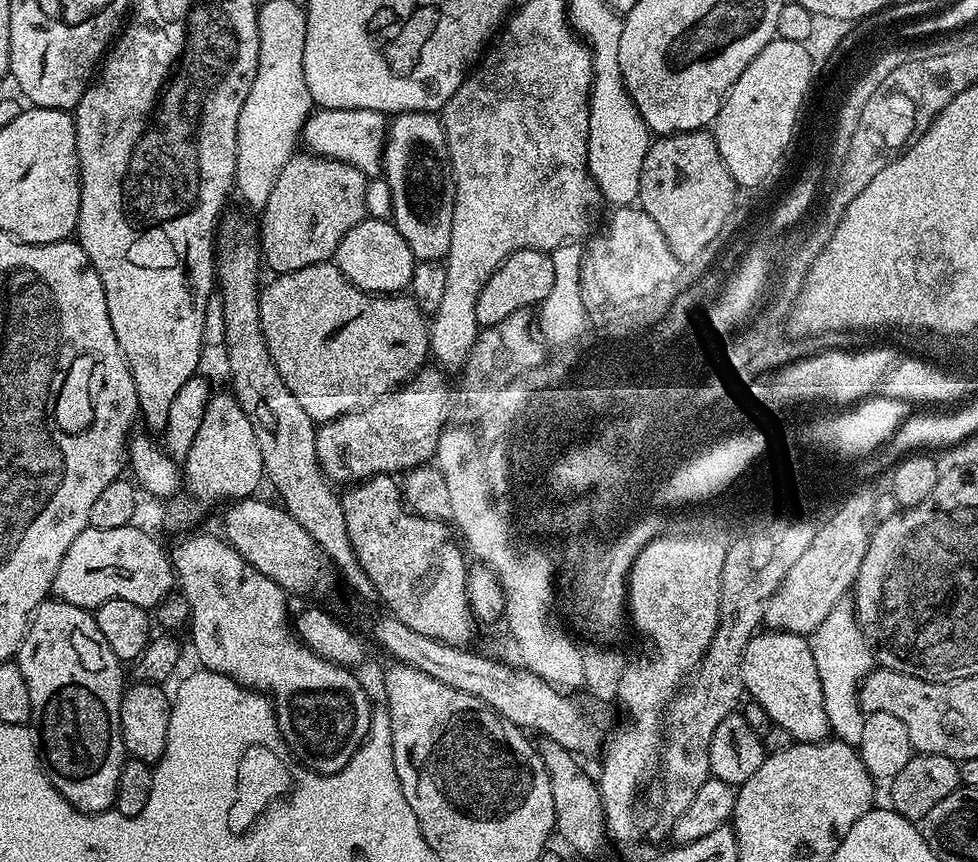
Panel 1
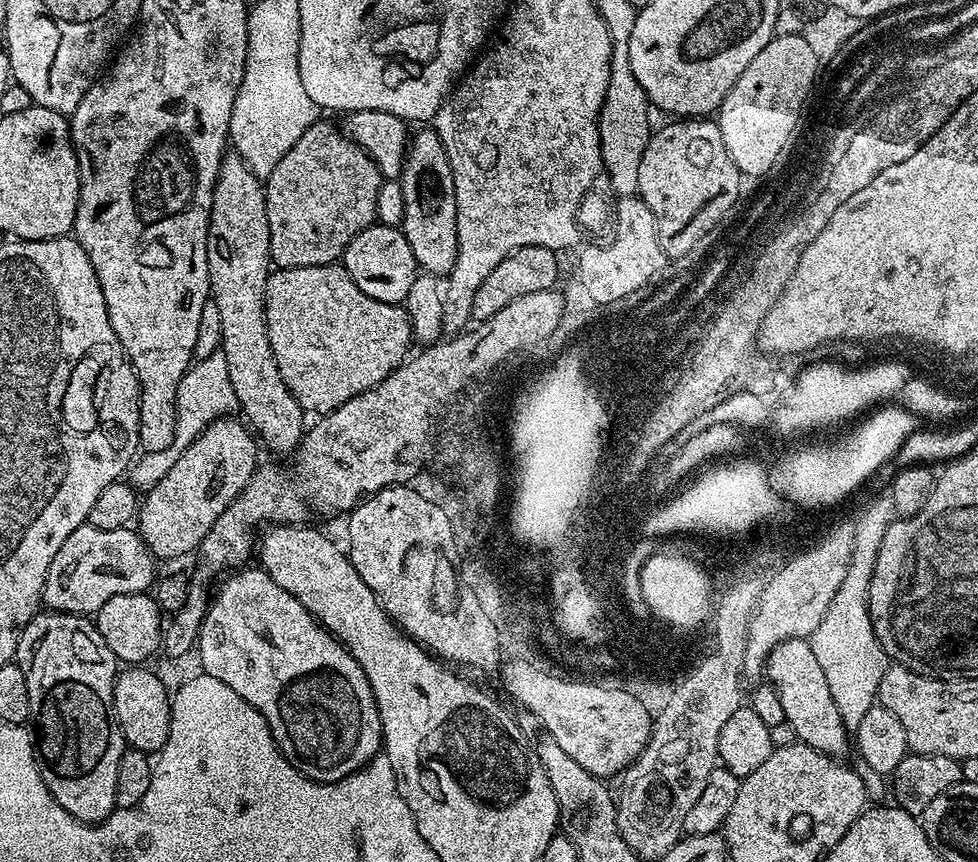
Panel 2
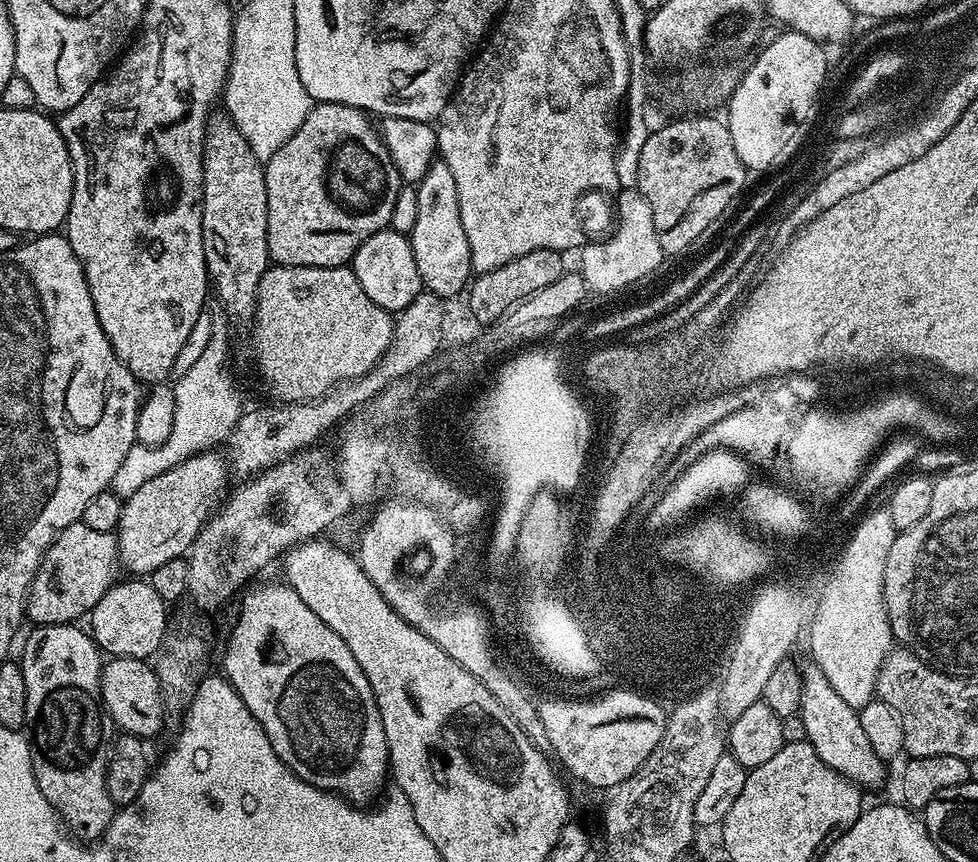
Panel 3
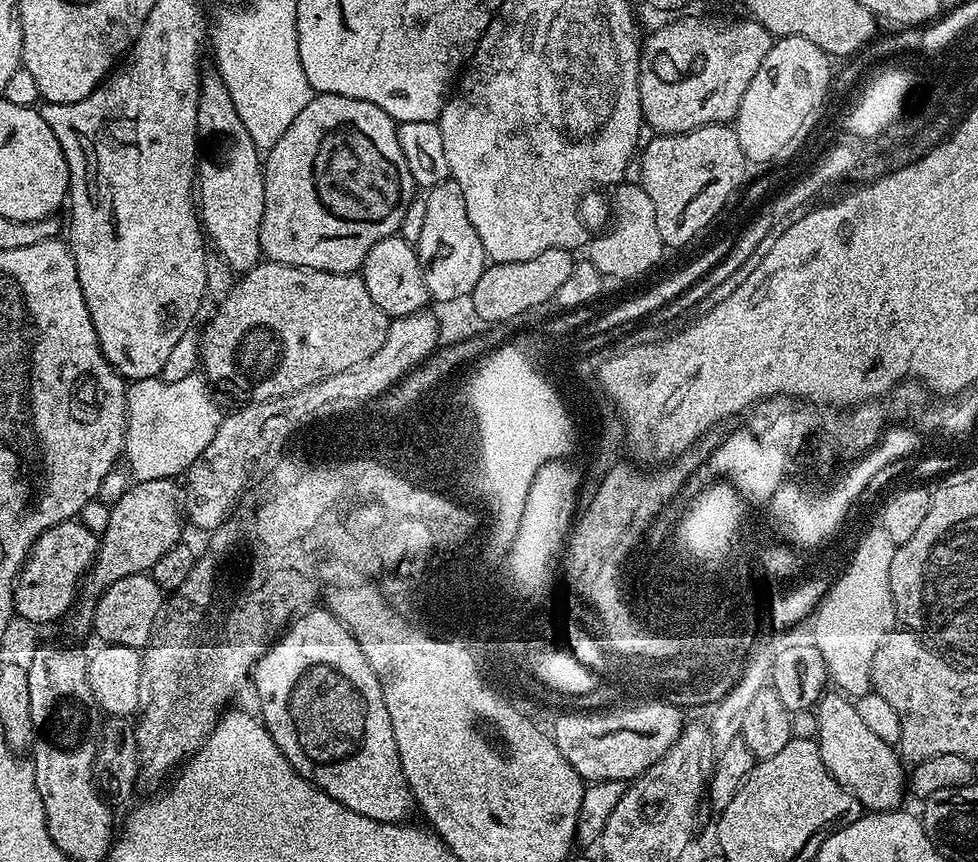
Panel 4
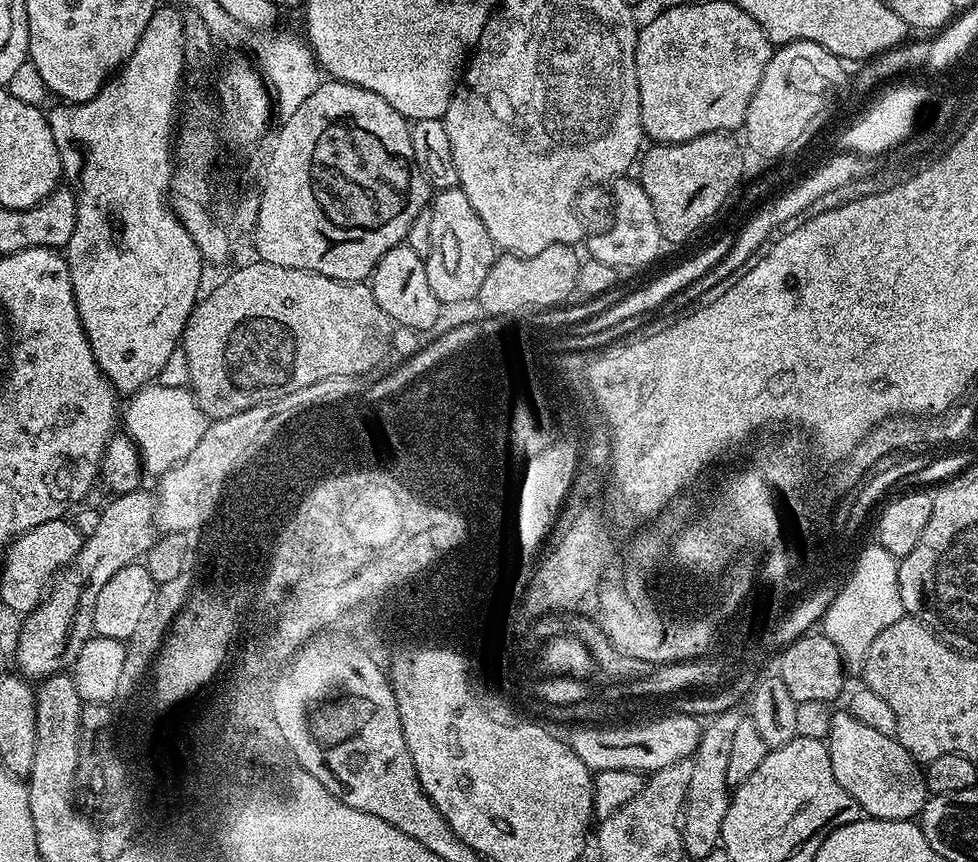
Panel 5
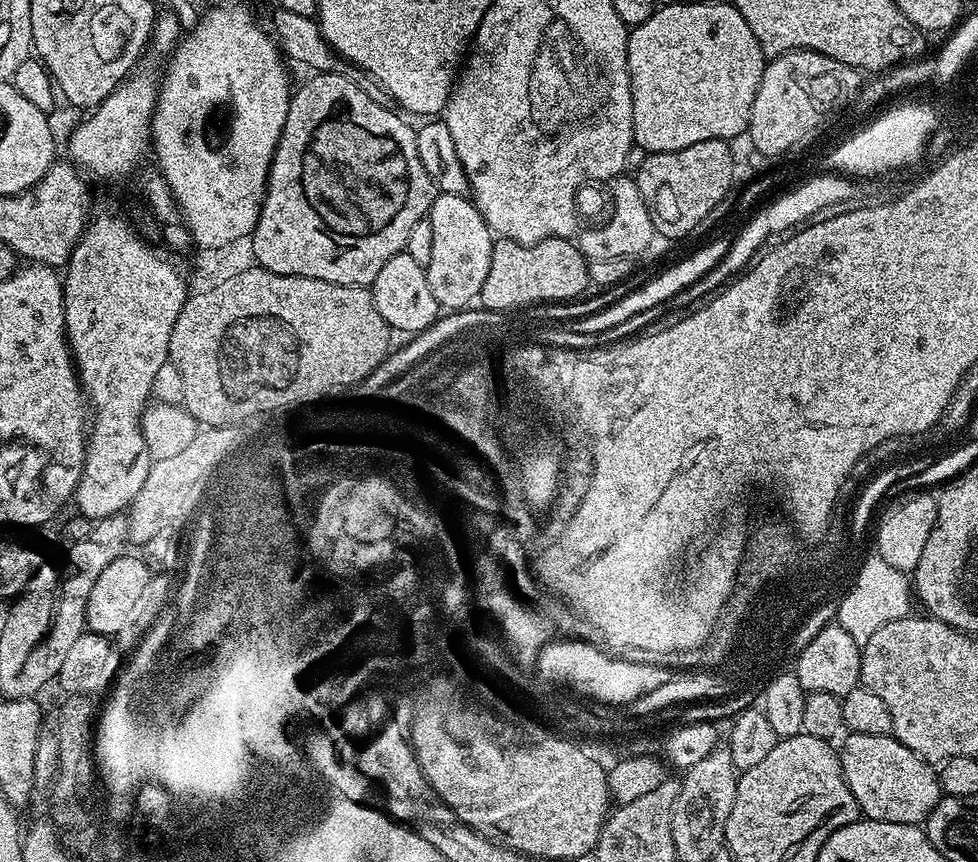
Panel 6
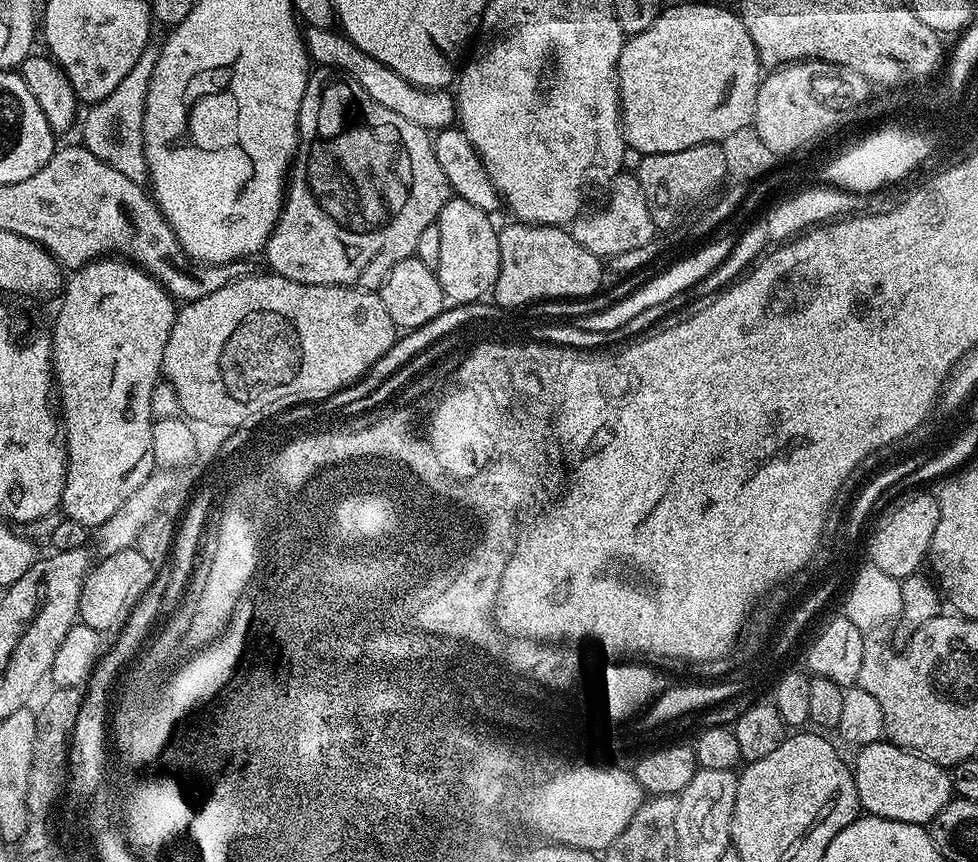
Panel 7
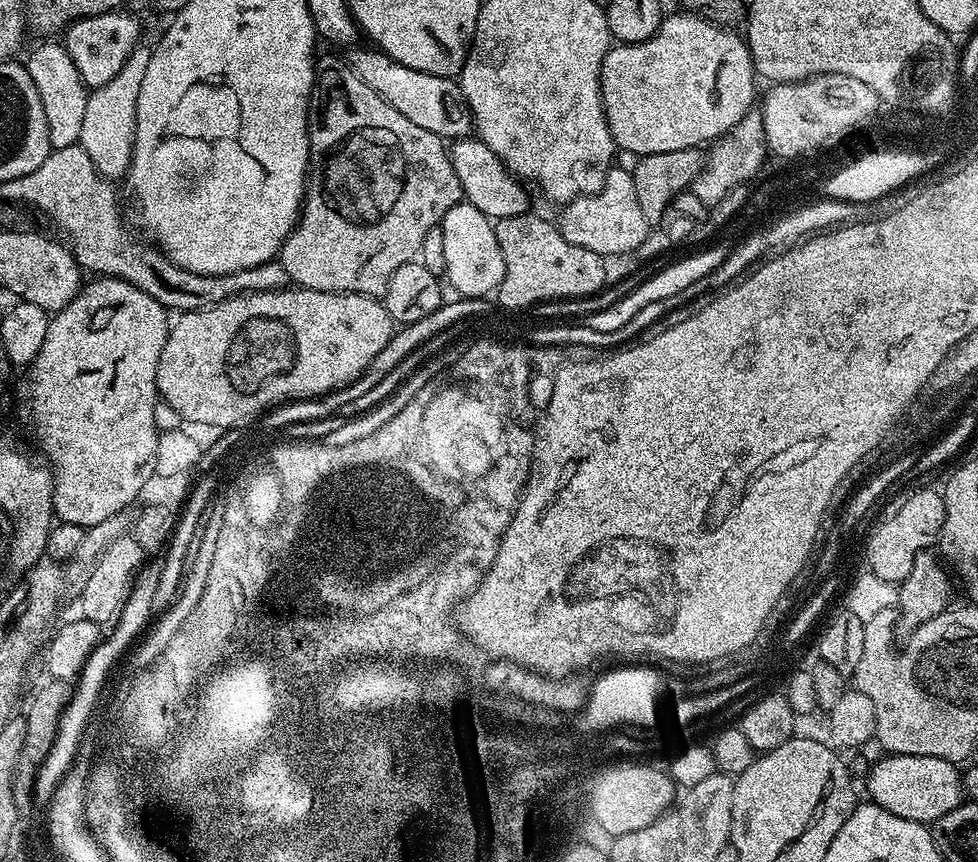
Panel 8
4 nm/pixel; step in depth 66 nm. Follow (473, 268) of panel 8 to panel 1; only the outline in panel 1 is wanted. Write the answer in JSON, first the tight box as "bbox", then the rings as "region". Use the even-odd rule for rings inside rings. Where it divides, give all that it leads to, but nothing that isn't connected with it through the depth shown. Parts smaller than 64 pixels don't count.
{"bbox":[382,112,456,261],"region":[[[430,112],[393,115],[388,125],[388,138],[384,142],[382,176],[388,181],[390,194],[394,194],[391,221],[398,234],[406,238],[406,246],[410,246],[412,255],[417,261],[443,261],[450,250],[456,193],[443,119]]]}

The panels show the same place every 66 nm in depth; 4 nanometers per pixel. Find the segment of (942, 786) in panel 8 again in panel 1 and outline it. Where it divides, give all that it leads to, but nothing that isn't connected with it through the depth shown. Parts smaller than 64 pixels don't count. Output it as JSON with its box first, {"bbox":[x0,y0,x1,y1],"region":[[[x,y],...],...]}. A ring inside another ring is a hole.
{"bbox":[742,630,829,744],"region":[[[764,630],[753,636],[744,651],[742,678],[745,693],[766,710],[773,725],[788,730],[793,741],[819,744],[829,739],[822,682],[818,678],[818,666],[814,666],[812,645],[805,637],[775,630]]]}

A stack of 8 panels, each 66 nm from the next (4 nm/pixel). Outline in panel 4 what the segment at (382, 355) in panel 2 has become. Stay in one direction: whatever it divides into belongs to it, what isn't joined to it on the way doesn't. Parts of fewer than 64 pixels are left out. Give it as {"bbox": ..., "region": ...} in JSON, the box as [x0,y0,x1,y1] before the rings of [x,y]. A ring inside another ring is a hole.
{"bbox":[199,260,390,400],"region":[[[268,260],[254,265],[237,280],[240,281],[225,294],[224,301],[209,318],[204,332],[199,333],[202,372],[213,385],[244,388],[256,380],[253,397],[273,400],[302,390],[330,374],[350,370],[358,362],[366,362],[386,342],[390,317],[370,298],[363,275],[295,268]]]}

